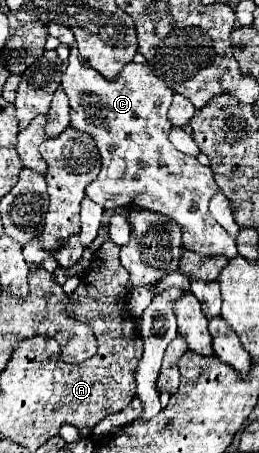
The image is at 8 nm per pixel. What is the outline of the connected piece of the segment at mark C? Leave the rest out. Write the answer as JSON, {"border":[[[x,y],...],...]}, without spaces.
{"border":[[[77,43],[69,45],[70,57],[68,57],[68,69],[62,75],[62,89],[70,101],[70,125],[76,131],[82,131],[90,135],[100,151],[102,157],[102,173],[86,187],[86,195],[96,201],[102,209],[114,209],[114,207],[144,207],[152,211],[160,211],[166,217],[170,217],[176,225],[182,229],[182,245],[190,251],[196,251],[200,255],[224,255],[228,259],[238,255],[236,243],[224,229],[210,217],[208,201],[220,191],[214,173],[210,167],[200,165],[196,157],[188,157],[174,149],[174,145],[168,141],[168,131],[172,123],[168,121],[166,113],[172,103],[174,91],[168,89],[164,81],[160,81],[148,63],[128,63],[122,73],[116,77],[116,81],[106,81],[98,71],[84,67],[80,63]]]}

